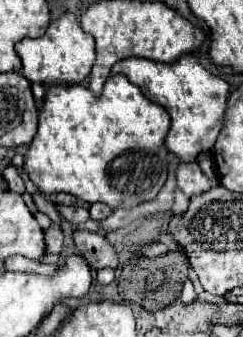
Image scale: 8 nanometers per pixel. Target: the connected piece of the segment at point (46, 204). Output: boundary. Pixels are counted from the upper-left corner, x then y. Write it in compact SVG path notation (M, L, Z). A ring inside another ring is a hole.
M35 192L33 194L33 200L35 200L35 206L37 206L37 210L39 212L43 212L43 214L47 214L49 218L51 218L51 222L53 224L61 224L61 216L53 210L53 204L41 194L41 192Z

